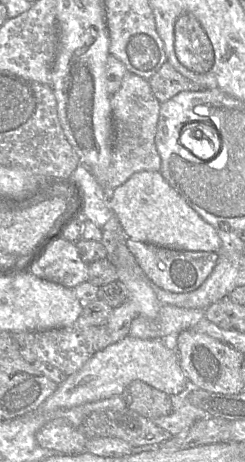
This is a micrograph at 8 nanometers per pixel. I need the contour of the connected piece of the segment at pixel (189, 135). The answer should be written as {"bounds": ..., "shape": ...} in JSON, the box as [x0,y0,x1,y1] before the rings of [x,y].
{"bounds":[179,122,219,161],"shape":[[[192,122],[181,132],[179,143],[196,157],[207,161],[218,155],[219,148],[216,150],[216,140],[213,137],[208,123]]]}

